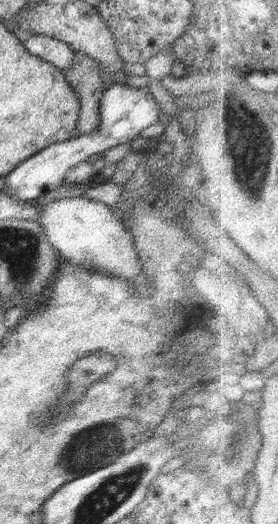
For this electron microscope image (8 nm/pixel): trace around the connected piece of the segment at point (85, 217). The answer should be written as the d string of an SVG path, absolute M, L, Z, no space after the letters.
M82 196L61 198L43 205L38 223L44 228L46 236L55 244L59 244L61 240L63 244L67 244L63 258L81 256L81 267L103 271L103 273L109 273L113 277L135 282L135 284L149 284L147 272L143 270L141 262L137 262L129 230L123 228L123 224L113 214L109 205Z

